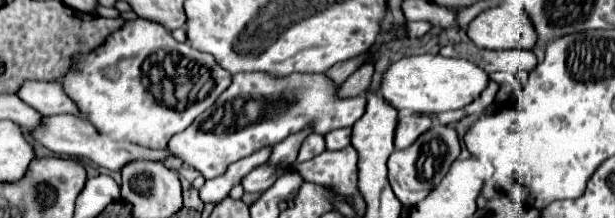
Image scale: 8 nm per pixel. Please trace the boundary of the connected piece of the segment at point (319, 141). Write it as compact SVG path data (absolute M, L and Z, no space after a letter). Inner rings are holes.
M311 133L311 135L303 141L303 145L301 145L301 149L299 149L297 163L303 163L303 161L307 161L307 159L311 159L311 157L323 153L323 151L325 151L325 139L323 139L323 135Z

